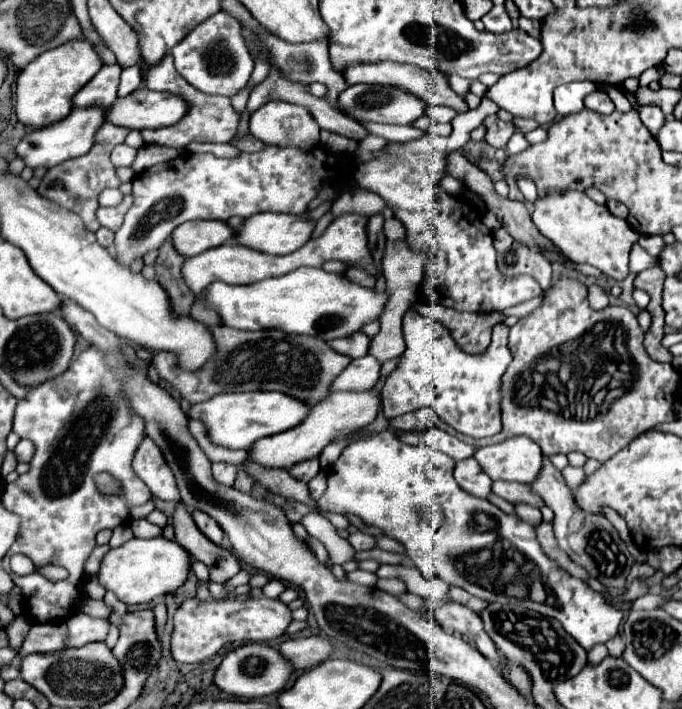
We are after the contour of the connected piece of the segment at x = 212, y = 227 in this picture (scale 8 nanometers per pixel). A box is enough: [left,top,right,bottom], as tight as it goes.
[172,220,236,258]

